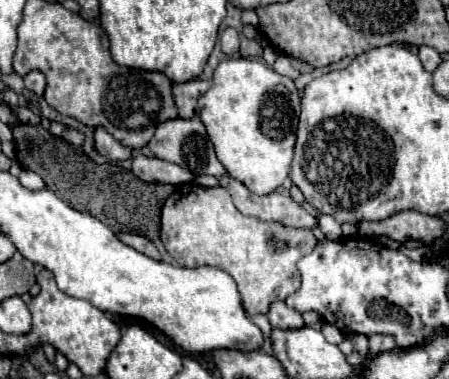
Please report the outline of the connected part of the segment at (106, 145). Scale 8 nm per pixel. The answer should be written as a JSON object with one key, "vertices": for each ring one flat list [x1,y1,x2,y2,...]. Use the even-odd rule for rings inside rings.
{"vertices":[[97,127,95,129,95,147,97,151,111,159,111,161,123,161,123,159,129,159,131,157,131,149,129,147,123,147,115,137,111,137,103,127]]}

